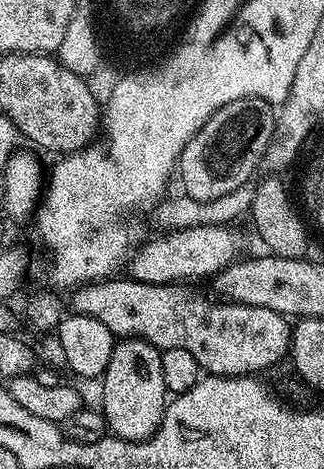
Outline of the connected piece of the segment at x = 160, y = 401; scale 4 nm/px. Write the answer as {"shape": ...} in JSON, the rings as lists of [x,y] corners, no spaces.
{"shape":[[[124,338],[114,343],[112,360],[100,379],[102,403],[100,409],[106,418],[109,433],[129,442],[148,440],[160,428],[168,405],[168,391],[164,372],[160,368],[162,351],[142,338]]]}

